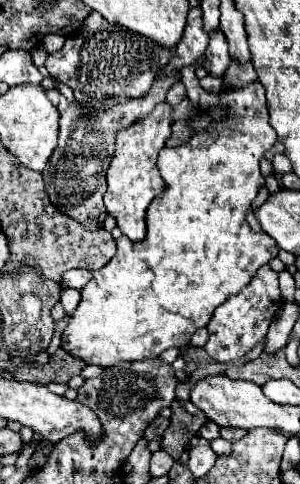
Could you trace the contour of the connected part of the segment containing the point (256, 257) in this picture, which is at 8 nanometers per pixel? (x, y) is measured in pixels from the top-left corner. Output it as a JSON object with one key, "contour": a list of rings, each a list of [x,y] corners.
{"contour":[[[255,80],[255,82],[251,82],[251,84],[243,86],[243,88],[223,90],[217,96],[219,96],[219,104],[199,110],[199,120],[189,124],[191,138],[187,140],[187,144],[181,144],[177,148],[163,148],[159,152],[157,166],[161,170],[161,176],[163,176],[163,182],[165,182],[165,190],[147,208],[147,238],[143,242],[131,242],[129,238],[121,236],[117,240],[117,254],[109,260],[109,264],[105,264],[101,270],[93,272],[91,282],[87,282],[85,288],[81,288],[81,302],[79,302],[77,310],[71,314],[71,322],[65,328],[61,338],[63,338],[63,348],[69,350],[73,356],[85,360],[87,364],[97,364],[97,366],[105,368],[105,366],[113,366],[113,364],[121,364],[121,362],[157,358],[167,348],[185,348],[189,344],[191,336],[195,334],[195,330],[205,328],[209,324],[209,318],[213,316],[213,310],[217,306],[221,306],[229,296],[241,292],[249,284],[249,280],[253,278],[255,270],[259,266],[267,264],[271,258],[277,256],[277,246],[275,246],[273,238],[255,234],[249,228],[247,220],[245,220],[251,202],[257,198],[259,190],[265,186],[265,178],[259,172],[259,162],[263,160],[265,152],[277,142],[277,134],[269,126],[269,120],[267,120],[269,116],[267,116],[267,106],[265,106],[265,88],[261,86],[259,80]]]}

